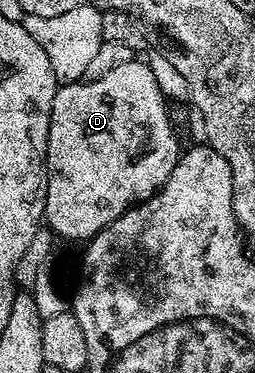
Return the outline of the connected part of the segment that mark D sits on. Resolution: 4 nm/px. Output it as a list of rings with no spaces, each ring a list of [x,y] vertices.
[[[143,61],[121,65],[100,79],[64,83],[56,90],[47,138],[45,223],[60,240],[92,239],[135,204],[144,203],[163,188],[181,154],[167,106],[168,100],[157,85],[157,77],[153,77]]]

